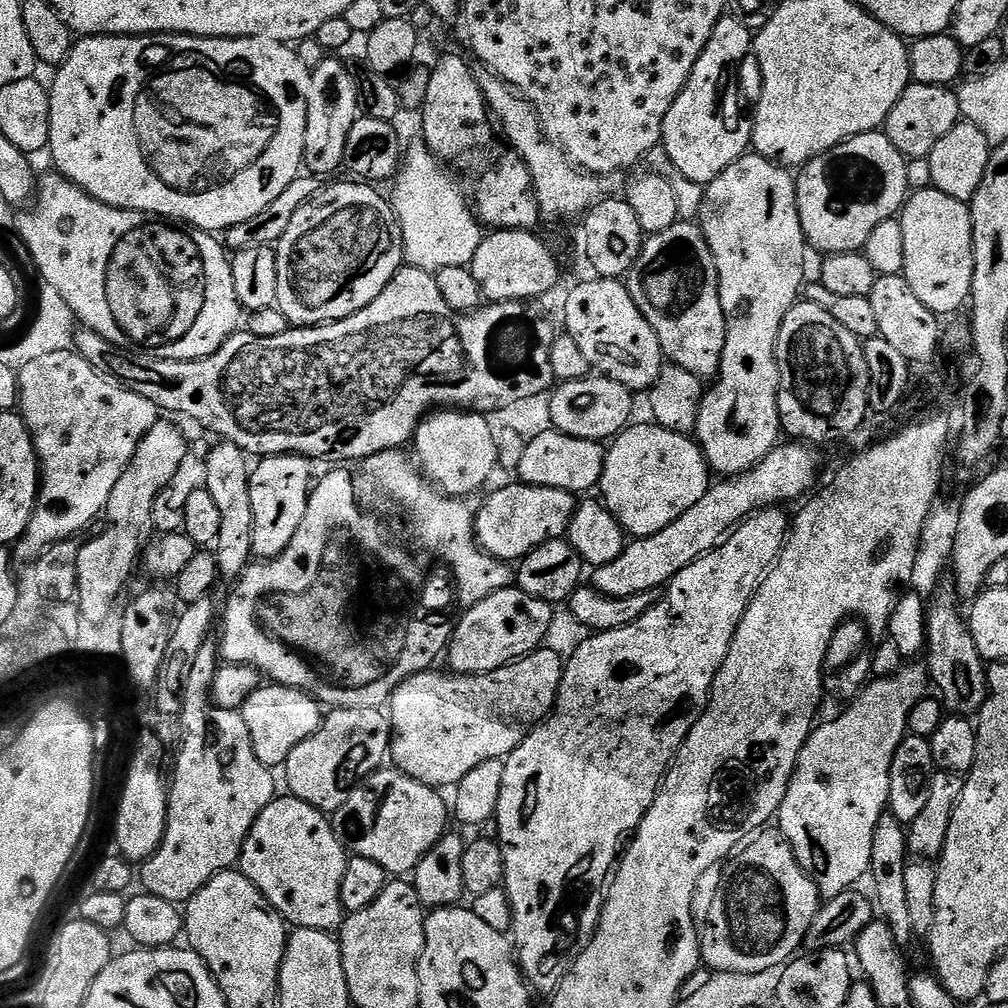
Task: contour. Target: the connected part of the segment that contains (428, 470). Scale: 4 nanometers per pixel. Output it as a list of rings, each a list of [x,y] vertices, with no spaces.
[[[442,408],[421,421],[412,439],[417,463],[426,476],[447,495],[461,498],[480,489],[498,468],[494,428],[483,413]]]

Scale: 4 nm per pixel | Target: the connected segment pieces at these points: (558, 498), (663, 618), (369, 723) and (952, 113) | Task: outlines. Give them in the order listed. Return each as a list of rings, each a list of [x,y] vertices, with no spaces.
[[[515,483],[490,493],[488,501],[476,512],[476,541],[496,560],[505,562],[519,562],[538,546],[561,539],[578,503],[577,497],[566,490]]]
[[[780,506],[761,508],[753,512],[739,528],[735,529],[721,543],[720,547],[700,556],[690,566],[686,566],[673,580],[669,580],[663,589],[661,598],[638,622],[630,622],[630,626],[622,626],[618,630],[606,630],[589,635],[588,639],[578,646],[567,657],[562,674],[560,689],[556,695],[556,704],[550,715],[543,722],[536,725],[519,746],[504,760],[504,773],[502,774],[502,794],[498,798],[495,819],[498,822],[500,839],[498,841],[504,859],[504,883],[502,885],[508,894],[508,901],[512,907],[512,926],[510,939],[514,945],[516,958],[525,980],[537,993],[551,994],[562,982],[562,978],[572,968],[582,950],[591,942],[592,935],[600,921],[600,912],[604,908],[605,888],[618,864],[618,857],[622,852],[622,845],[629,834],[635,833],[644,821],[644,815],[650,810],[654,798],[660,792],[668,769],[676,758],[676,751],[696,725],[700,713],[708,705],[708,697],[712,694],[712,683],[722,666],[726,662],[726,654],[730,650],[730,642],[746,614],[748,604],[756,595],[764,579],[776,566],[784,545],[790,535],[790,516],[784,513]]]
[[[335,707],[329,712],[315,731],[290,752],[287,762],[282,766],[288,778],[289,793],[325,814],[336,812],[339,806],[345,804],[353,788],[385,763],[392,737],[391,721],[380,708]]]
[[[913,82],[908,85],[902,98],[898,98],[894,110],[890,110],[882,131],[908,160],[923,160],[931,154],[934,146],[938,146],[945,134],[950,134],[950,130],[954,130],[954,126],[961,123],[961,120],[958,98],[951,87]]]

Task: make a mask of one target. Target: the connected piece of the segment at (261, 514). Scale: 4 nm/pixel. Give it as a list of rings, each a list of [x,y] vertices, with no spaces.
[[[286,452],[265,456],[257,464],[260,465],[251,469],[250,478],[250,510],[254,510],[252,555],[265,561],[280,556],[282,550],[294,542],[294,534],[298,526],[302,526],[302,518],[306,518],[308,498],[314,487],[313,461],[295,452]]]

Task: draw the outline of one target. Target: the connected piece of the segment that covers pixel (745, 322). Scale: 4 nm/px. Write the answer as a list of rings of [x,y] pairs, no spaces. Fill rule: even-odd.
[[[745,154],[741,160],[734,162],[734,166],[722,170],[722,174],[718,174],[718,178],[714,178],[714,182],[710,182],[703,189],[703,192],[704,201],[700,204],[698,223],[700,229],[704,232],[706,242],[710,246],[712,257],[718,270],[720,301],[722,302],[722,310],[724,311],[728,329],[726,330],[726,346],[722,350],[720,370],[711,381],[711,384],[713,383],[712,389],[709,392],[707,389],[703,393],[694,436],[704,452],[704,457],[708,460],[709,469],[713,473],[721,472],[719,475],[727,478],[729,476],[740,476],[744,472],[749,472],[754,466],[758,466],[772,453],[773,448],[777,447],[778,441],[781,439],[779,436],[782,436],[782,429],[780,427],[780,411],[778,410],[780,375],[778,374],[778,362],[776,361],[776,343],[778,342],[778,330],[782,330],[782,322],[786,318],[786,314],[801,299],[802,289],[806,284],[806,279],[804,280],[804,248],[806,249],[806,241],[800,215],[798,214],[796,181],[793,173],[787,168],[780,167],[779,164],[771,164],[766,158],[755,154]]]

